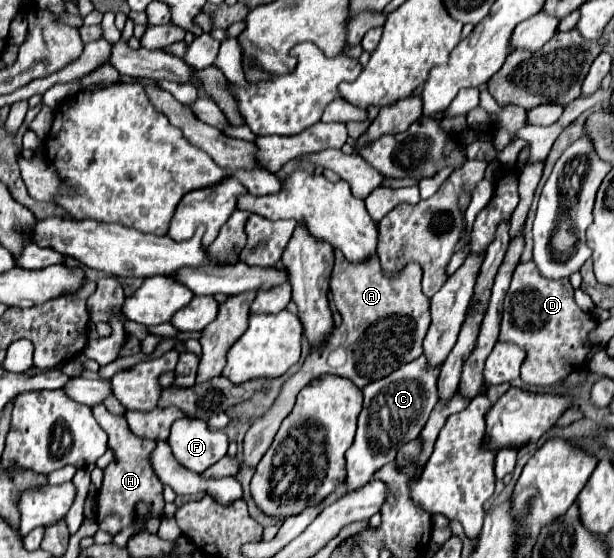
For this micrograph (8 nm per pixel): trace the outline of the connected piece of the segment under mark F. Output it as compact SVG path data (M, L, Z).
M181 418L171 426L167 444L181 466L203 474L227 454L229 440L223 432L209 430L203 420Z

